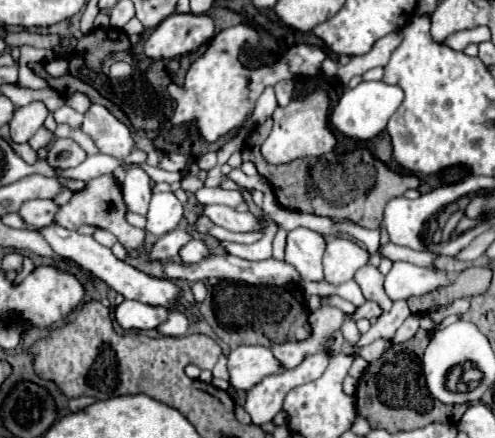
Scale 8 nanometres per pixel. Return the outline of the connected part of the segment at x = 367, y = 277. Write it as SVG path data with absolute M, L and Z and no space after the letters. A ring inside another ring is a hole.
M363 265L355 273L355 283L361 287L365 299L377 301L377 303L383 305L385 311L389 311L391 309L391 299L387 297L385 289L383 289L383 281L385 281L385 275L373 265Z

